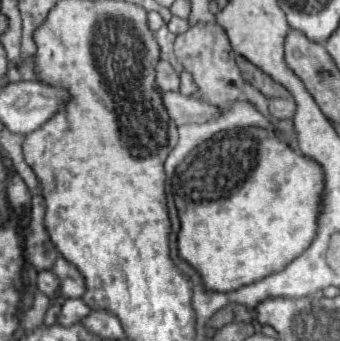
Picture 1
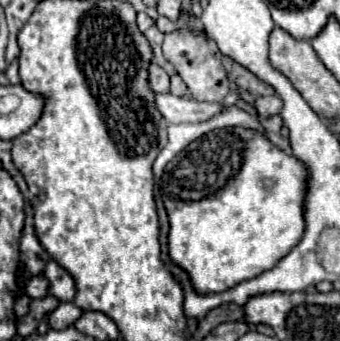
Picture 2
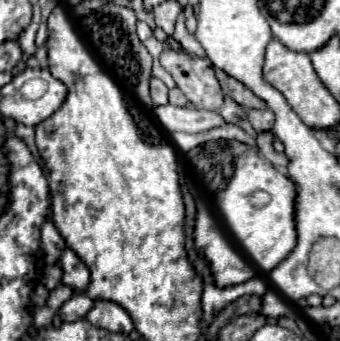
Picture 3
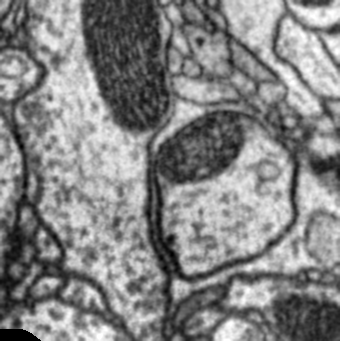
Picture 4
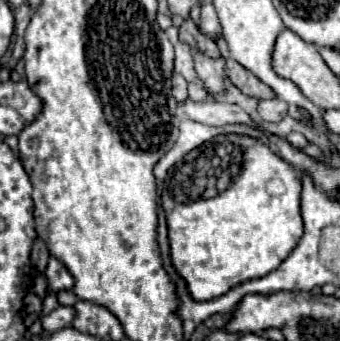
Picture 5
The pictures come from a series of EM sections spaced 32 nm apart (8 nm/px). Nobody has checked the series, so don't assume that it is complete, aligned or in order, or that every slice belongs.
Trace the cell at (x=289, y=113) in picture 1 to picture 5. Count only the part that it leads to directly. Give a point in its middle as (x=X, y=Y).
(x=273, y=111)

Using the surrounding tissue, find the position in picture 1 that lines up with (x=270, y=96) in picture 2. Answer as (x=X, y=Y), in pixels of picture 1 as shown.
(x=282, y=99)

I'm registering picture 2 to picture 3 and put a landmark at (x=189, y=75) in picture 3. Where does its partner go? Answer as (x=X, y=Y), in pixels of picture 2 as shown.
(x=193, y=63)

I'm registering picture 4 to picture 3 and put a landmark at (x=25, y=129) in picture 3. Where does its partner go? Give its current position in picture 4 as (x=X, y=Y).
(x=5, y=106)

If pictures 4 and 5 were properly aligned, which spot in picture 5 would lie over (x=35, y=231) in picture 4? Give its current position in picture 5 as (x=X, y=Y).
(x=48, y=262)

